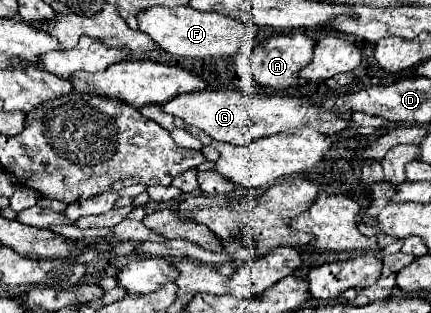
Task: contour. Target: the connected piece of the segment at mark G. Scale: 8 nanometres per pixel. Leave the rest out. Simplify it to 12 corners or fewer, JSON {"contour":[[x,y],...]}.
{"contour":[[237,90],[179,94],[161,110],[235,146],[339,114],[287,96]]}

